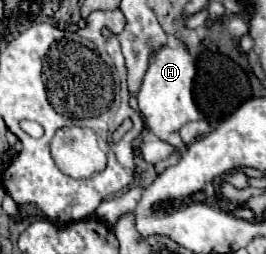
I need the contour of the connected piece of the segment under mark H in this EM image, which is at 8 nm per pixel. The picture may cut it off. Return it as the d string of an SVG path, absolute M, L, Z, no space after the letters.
M181 41L175 47L161 45L149 61L149 69L143 77L141 91L137 95L139 111L145 117L145 125L159 139L175 145L179 151L185 151L185 143L179 137L181 125L199 119L199 111L193 101L193 77L195 77L195 57L189 53L189 49Z

